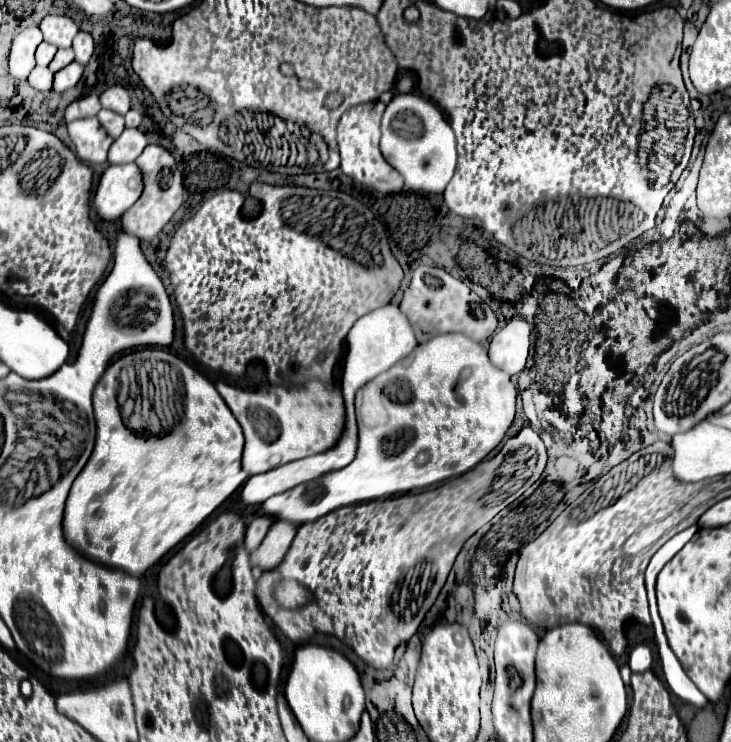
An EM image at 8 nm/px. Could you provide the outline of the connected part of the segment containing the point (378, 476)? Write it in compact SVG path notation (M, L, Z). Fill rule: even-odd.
M458 333L436 335L430 341L420 343L408 357L398 361L386 373L368 381L356 393L358 451L354 461L348 463L348 467L328 471L314 481L300 483L280 495L270 497L261 504L260 511L294 525L304 525L340 507L388 499L392 495L402 495L412 489L426 489L446 479L460 477L476 467L504 439L508 427L514 421L514 401L516 389L510 383L510 375L490 363L486 347ZM420 451L430 453L430 463L424 467L416 465L416 455Z

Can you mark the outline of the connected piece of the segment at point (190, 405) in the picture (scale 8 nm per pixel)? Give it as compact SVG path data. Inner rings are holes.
M118 359L104 371L94 387L92 403L98 425L96 447L92 451L90 463L86 463L86 467L80 471L66 499L64 537L84 557L140 577L172 547L186 539L216 507L220 507L248 479L248 473L242 469L242 427L220 399L216 387L204 375L200 375L188 363L178 367L184 419L178 419L178 427L174 427L174 431L168 431L162 437L146 439L124 427L122 417L118 415L116 393L120 369L122 361Z

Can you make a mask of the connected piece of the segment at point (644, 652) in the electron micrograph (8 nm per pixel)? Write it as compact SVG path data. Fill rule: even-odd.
M640 643L636 645L632 651L630 651L630 659L628 659L628 665L634 673L642 673L642 671L648 671L652 667L652 651L648 645Z

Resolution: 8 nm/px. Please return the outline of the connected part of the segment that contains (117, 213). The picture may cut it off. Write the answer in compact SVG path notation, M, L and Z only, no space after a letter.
M136 163L110 165L98 181L92 207L102 221L116 223L142 193L142 175Z

